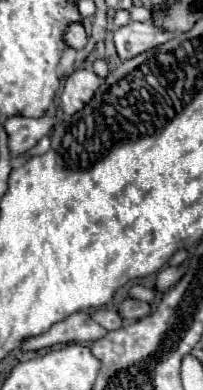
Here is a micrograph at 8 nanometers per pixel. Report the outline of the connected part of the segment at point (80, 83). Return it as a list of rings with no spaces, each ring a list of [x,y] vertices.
[[[84,68],[84,70],[76,70],[74,74],[70,74],[64,84],[64,92],[60,96],[62,110],[66,114],[76,114],[90,102],[98,86],[100,86],[100,78],[92,70]]]

